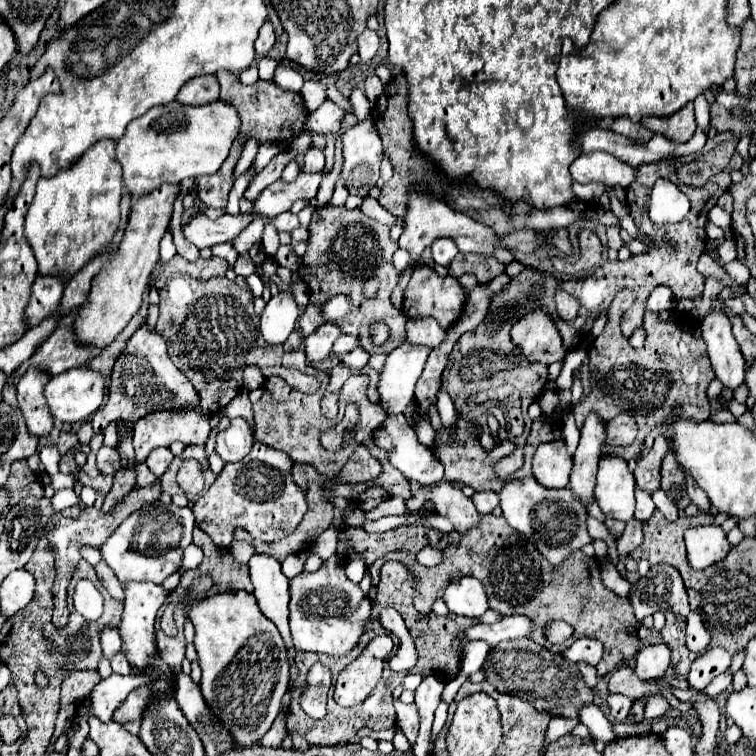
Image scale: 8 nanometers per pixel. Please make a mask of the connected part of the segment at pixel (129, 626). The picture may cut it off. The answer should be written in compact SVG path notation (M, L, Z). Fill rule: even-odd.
M127 583L125 585L125 609L123 609L123 617L119 623L119 631L121 631L121 639L123 639L123 651L127 655L127 661L131 667L139 667L145 669L151 663L153 653L157 651L157 643L155 643L155 615L157 609L163 605L163 601L167 599L167 591L163 585L157 583Z

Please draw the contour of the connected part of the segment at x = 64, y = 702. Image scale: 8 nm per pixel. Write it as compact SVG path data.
M97 670L65 671L65 678L61 686L59 717L57 727L53 733L47 754L54 750L55 739L61 733L67 733L73 725L73 719L77 715L77 709L85 701L85 697L91 693L91 689L101 681L101 675Z

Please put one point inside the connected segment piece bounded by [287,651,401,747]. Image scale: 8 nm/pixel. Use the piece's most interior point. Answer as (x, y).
(377, 712)

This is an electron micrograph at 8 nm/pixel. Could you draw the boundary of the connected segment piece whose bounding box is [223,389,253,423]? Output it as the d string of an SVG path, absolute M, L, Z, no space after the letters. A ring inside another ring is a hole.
M241 389L239 391L239 395L235 397L235 399L231 399L231 403L223 409L225 411L225 415L229 415L229 419L233 419L233 417L245 417L245 419L249 419L251 423L253 423L253 413L251 413L251 401L249 401L249 391L247 389Z

